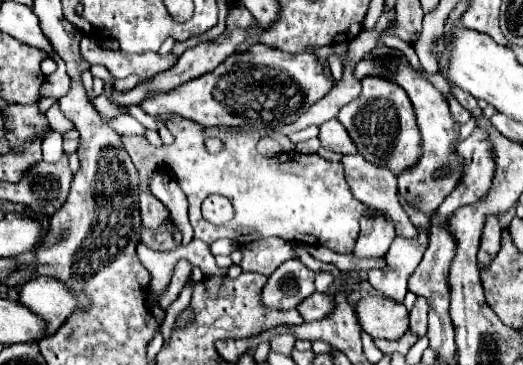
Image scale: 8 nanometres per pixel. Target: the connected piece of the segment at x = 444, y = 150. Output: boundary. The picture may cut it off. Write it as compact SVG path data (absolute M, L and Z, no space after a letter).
M386 46L374 48L362 62L358 62L354 72L358 78L374 74L374 76L382 76L386 80L394 80L410 96L414 110L416 110L416 118L418 118L418 128L422 132L424 154L414 168L410 168L398 176L398 190L416 210L432 212L434 208L438 208L444 202L444 198L452 192L452 188L456 188L456 184L460 182L460 168L464 168L464 160L460 160L458 152L454 150L454 142L458 140L460 124L452 118L446 98L442 96L440 90L436 90L432 86L430 80L426 80L418 70L414 70L410 66L410 62L406 60L406 56L402 52L398 52L394 48L386 48Z

